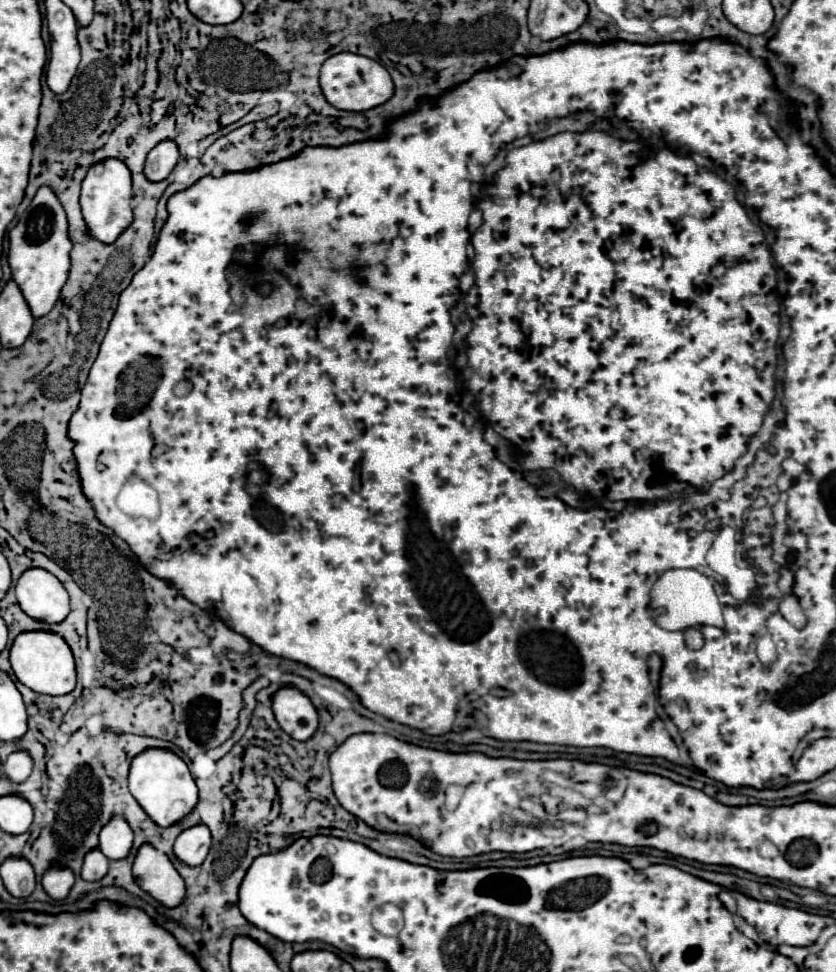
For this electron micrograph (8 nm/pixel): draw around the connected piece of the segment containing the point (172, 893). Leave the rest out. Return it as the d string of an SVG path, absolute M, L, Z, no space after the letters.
M143 844L133 862L133 876L139 886L161 904L173 908L185 896L185 884L165 852Z

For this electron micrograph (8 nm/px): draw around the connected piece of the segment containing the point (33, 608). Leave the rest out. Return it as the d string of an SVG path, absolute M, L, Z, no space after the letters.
M29 568L15 586L21 610L43 622L61 622L69 614L69 594L51 572Z

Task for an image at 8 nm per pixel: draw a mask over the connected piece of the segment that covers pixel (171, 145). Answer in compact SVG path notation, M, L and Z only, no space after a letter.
M163 140L149 152L147 164L145 164L145 176L149 180L159 182L171 174L177 162L179 162L177 144L173 140Z

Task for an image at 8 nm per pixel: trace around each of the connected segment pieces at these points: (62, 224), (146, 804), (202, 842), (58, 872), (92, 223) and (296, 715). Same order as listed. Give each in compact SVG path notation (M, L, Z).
M41 186L29 204L27 212L19 218L9 232L9 266L13 280L21 288L35 318L45 316L57 302L63 284L69 274L69 252L73 242L69 240L69 224L63 204L57 200L49 186Z
M147 748L131 760L129 790L159 826L171 826L179 822L197 804L197 784L189 772L189 766L169 748Z
M197 824L191 826L187 830L183 830L177 840L175 840L175 856L189 864L189 866L199 866L211 846L211 834L209 828L205 824Z
M49 866L41 880L47 894L57 900L69 894L69 888L73 886L73 882L75 882L75 874L69 868L61 868L61 866Z
M107 158L107 160L101 160L99 164L93 164L81 186L81 210L83 210L83 218L87 222L89 234L105 244L115 242L119 234L133 220L131 196L133 196L131 172L121 160Z
M295 686L279 688L273 698L273 714L279 726L295 740L309 740L317 730L317 710L313 702Z

